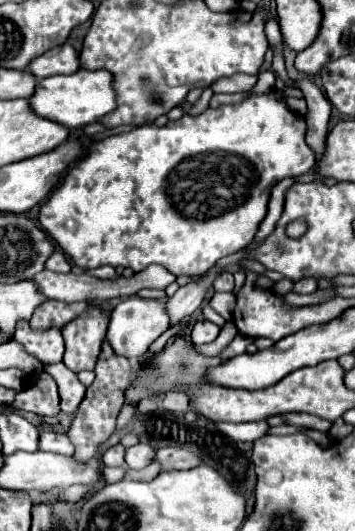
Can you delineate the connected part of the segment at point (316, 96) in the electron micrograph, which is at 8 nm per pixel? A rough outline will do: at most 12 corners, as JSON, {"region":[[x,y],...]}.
{"region":[[297,81],[307,101],[307,145],[325,153],[331,103],[317,85]]}

